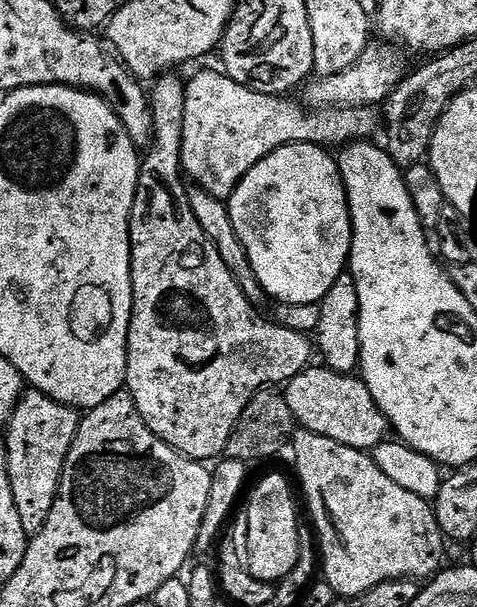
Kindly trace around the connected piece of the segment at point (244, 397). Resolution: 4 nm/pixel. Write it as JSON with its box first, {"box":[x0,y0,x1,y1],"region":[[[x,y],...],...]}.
{"box":[126,162,313,462],"region":[[[147,162],[140,163],[139,185],[133,198],[133,210],[131,211],[131,281],[133,282],[133,310],[131,311],[131,325],[127,335],[127,382],[126,391],[131,393],[133,402],[149,430],[161,438],[173,450],[177,450],[190,460],[200,462],[214,461],[222,457],[227,450],[227,443],[245,410],[245,406],[253,398],[253,394],[260,388],[268,386],[283,386],[288,380],[292,380],[298,372],[312,363],[313,344],[304,333],[297,330],[289,330],[285,326],[276,324],[274,319],[262,320],[255,313],[256,305],[247,299],[241,286],[235,281],[235,275],[221,262],[221,254],[217,254],[215,243],[201,230],[197,218],[191,209],[191,198],[188,189],[183,189],[182,179],[167,181],[163,172],[150,168]]]}

